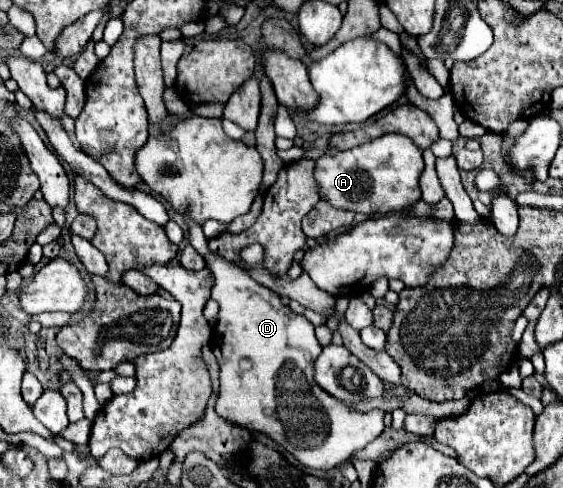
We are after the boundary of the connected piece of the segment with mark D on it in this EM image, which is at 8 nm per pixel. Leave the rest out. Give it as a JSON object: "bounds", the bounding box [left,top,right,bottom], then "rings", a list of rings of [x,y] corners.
{"bounds":[181,212,387,470],"rings":[[[185,212],[181,218],[189,228],[191,246],[205,258],[207,268],[215,278],[215,286],[211,288],[211,298],[217,300],[221,308],[219,322],[213,328],[213,334],[209,340],[209,346],[221,366],[221,374],[219,374],[221,386],[219,386],[219,398],[215,404],[217,414],[243,428],[265,432],[277,444],[281,444],[287,452],[291,452],[301,464],[315,470],[331,470],[341,462],[349,460],[353,452],[373,442],[385,430],[383,418],[387,410],[375,408],[365,414],[351,412],[345,408],[343,402],[319,390],[319,386],[315,386],[315,380],[313,380],[313,362],[323,348],[315,338],[313,324],[305,316],[293,314],[289,306],[283,306],[277,294],[271,294],[271,290],[267,290],[265,286],[259,286],[259,282],[255,282],[243,268],[211,252],[207,248],[209,240],[205,238],[201,226],[189,216],[189,212]]]}

